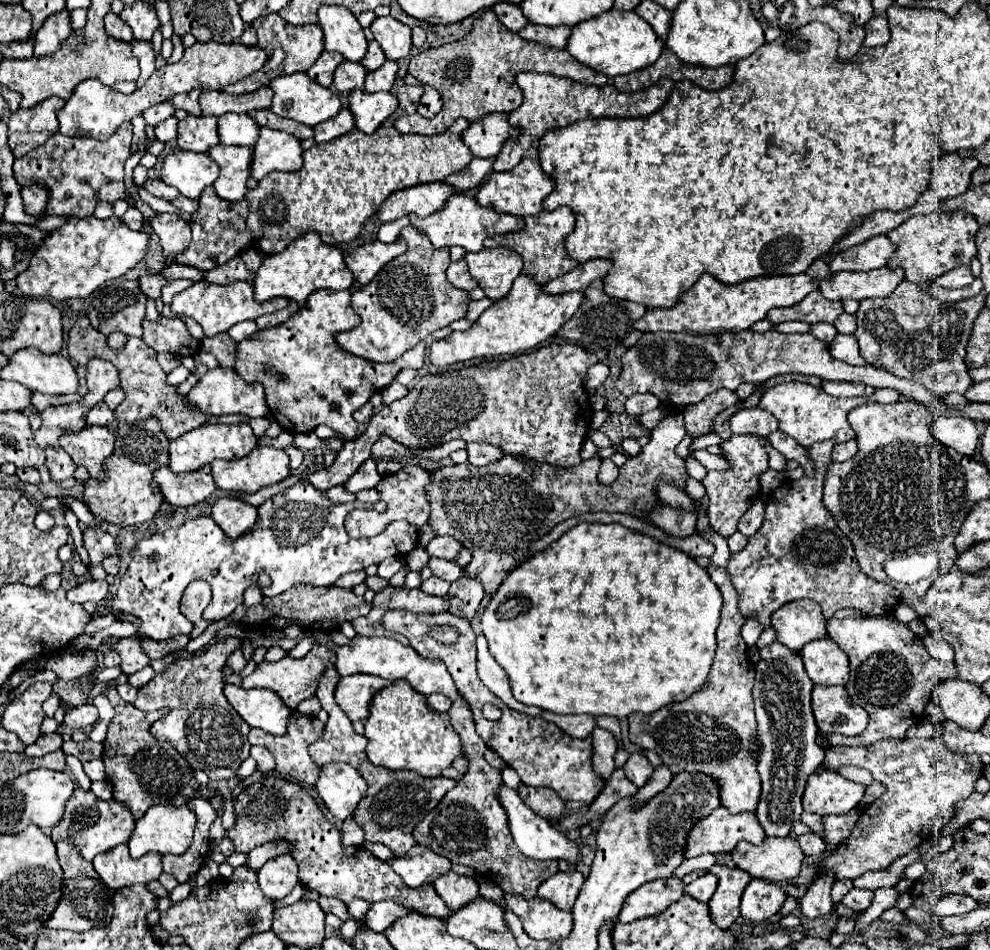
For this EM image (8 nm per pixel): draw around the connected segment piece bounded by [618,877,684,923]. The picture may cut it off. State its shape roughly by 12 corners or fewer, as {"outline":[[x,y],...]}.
{"outline":[[678,877],[648,881],[626,897],[618,919],[658,915],[684,895]]}

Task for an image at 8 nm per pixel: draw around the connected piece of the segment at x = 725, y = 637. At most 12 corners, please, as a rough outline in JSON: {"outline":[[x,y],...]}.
{"outline":[[726,567],[708,683],[630,741],[674,773],[716,781],[732,813],[756,811],[754,665]]}

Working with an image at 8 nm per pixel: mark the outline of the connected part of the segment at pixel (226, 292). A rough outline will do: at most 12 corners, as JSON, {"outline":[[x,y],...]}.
{"outline":[[198,281],[174,295],[172,313],[206,335],[288,307],[258,303],[248,281]]}

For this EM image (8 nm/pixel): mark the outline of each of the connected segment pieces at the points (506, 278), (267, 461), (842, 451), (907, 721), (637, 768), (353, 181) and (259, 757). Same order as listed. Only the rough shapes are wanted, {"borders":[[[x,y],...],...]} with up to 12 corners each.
{"borders":[[[506,247],[466,253],[486,297],[502,299],[522,271]],[[256,447],[212,461],[224,491],[256,493],[290,475],[288,455]],[[854,439],[832,449],[832,461],[848,461],[856,455]],[[832,617],[870,725],[824,747],[906,739],[956,677],[900,621]],[[632,753],[624,773],[642,787],[654,767],[642,753]],[[456,119],[442,135],[394,121],[304,151],[294,173],[246,191],[264,255],[318,231],[354,241],[394,193],[464,169]],[[254,745],[250,755],[256,759],[258,771],[274,769],[274,757],[268,749]]]}

